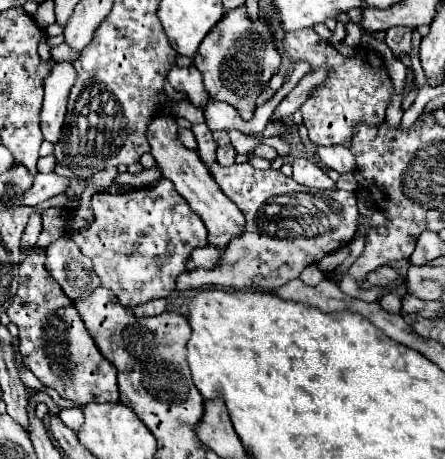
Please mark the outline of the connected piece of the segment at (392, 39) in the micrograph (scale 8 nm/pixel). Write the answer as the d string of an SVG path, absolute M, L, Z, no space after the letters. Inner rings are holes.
M394 27L386 31L386 45L392 49L396 57L412 53L412 29L410 27Z

